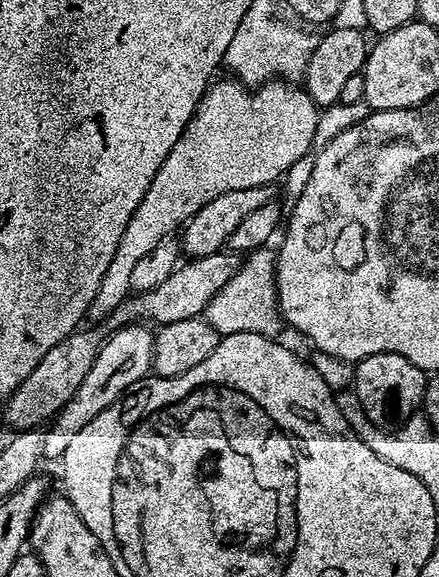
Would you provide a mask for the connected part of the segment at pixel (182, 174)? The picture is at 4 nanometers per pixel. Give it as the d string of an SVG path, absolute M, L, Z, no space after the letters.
M239 79L220 80L213 80L208 86L204 98L196 108L196 114L184 128L178 143L174 143L170 155L166 155L142 203L138 203L138 207L132 212L130 223L114 251L114 259L110 259L110 267L106 267L102 275L100 292L96 293L92 300L93 310L107 310L109 307L121 305L129 296L130 274L134 272L138 259L152 253L154 247L158 247L172 232L175 234L184 222L190 220L206 203L210 203L210 199L226 195L226 191L242 191L242 187L271 186L272 181L278 180L287 169L294 168L308 152L313 152L313 141L321 110L303 88L283 79L265 81L264 84L255 87L249 87Z

